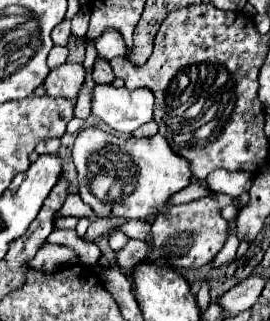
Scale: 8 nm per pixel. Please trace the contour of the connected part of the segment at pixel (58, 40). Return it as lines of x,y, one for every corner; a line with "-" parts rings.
65,18
65,20
61,20
61,22
53,28
51,38
53,38
53,42
55,42
57,46
67,46
69,36
71,36
71,20

